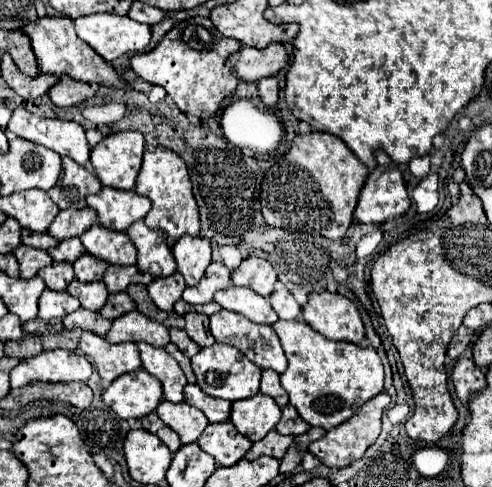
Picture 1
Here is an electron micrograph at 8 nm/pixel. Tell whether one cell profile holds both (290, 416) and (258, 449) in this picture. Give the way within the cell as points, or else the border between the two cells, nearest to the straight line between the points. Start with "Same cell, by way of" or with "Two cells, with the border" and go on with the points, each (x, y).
Two cells, with the border (275, 429), (280, 434), (293, 436)

